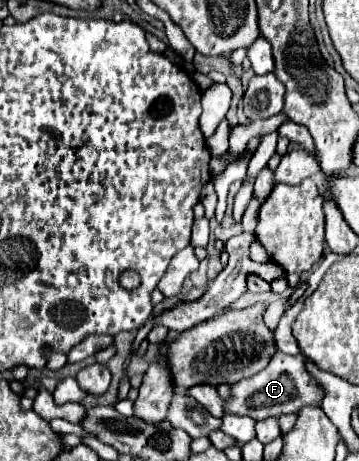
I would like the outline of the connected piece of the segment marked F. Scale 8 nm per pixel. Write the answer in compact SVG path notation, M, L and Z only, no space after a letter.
M276 352L270 364L262 372L258 372L258 376L250 376L230 386L230 396L224 400L224 414L252 416L254 420L264 420L268 416L298 412L302 406L308 406L308 404L320 406L322 396L324 396L324 390L322 386L314 384L314 380L310 378L304 366L302 354L288 356L288 354Z

